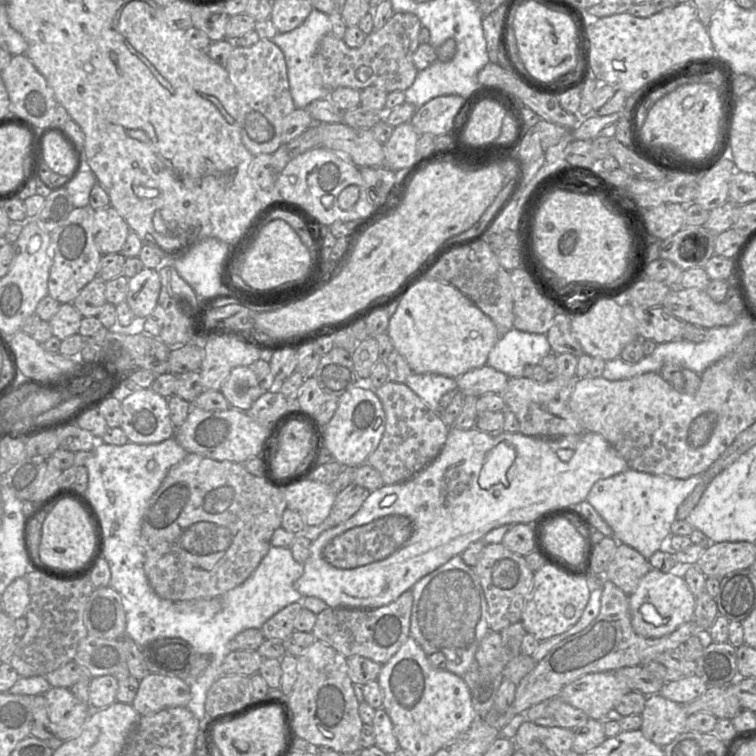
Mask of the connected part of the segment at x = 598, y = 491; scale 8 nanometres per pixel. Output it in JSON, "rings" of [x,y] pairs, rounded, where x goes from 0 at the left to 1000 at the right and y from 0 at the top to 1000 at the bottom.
{"rings":[[[832,619],[823,626],[788,636],[775,661],[807,694],[811,710],[817,718],[839,725],[858,739],[874,724],[881,722],[888,709],[888,694],[896,688],[896,672],[927,638],[929,627],[898,634]]]}

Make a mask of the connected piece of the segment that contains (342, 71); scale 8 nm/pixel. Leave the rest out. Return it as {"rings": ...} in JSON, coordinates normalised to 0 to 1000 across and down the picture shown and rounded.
{"rings":[[[529,16],[521,17],[505,37],[484,46],[481,57],[474,63],[463,63],[454,52],[439,44],[431,45],[415,73],[415,86],[423,99],[423,108],[437,119],[446,115],[479,119],[487,114],[497,114],[513,123],[536,122],[553,97],[546,73],[556,60],[553,46],[557,36],[558,32],[549,19]]]}

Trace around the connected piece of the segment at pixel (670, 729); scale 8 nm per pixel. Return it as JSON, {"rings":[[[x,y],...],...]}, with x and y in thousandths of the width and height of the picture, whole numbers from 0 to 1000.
{"rings":[[[873,918],[854,923],[848,948],[848,968],[854,978],[872,988],[880,988],[899,971],[910,967],[910,946],[905,933],[884,926]]]}

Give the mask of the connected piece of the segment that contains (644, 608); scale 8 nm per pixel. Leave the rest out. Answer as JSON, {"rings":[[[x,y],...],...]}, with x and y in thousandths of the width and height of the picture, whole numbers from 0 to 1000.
{"rings":[[[902,750],[894,757],[861,753],[832,787],[832,800],[839,836],[848,843],[864,845],[884,840],[902,825],[917,820],[921,790],[902,762]]]}

